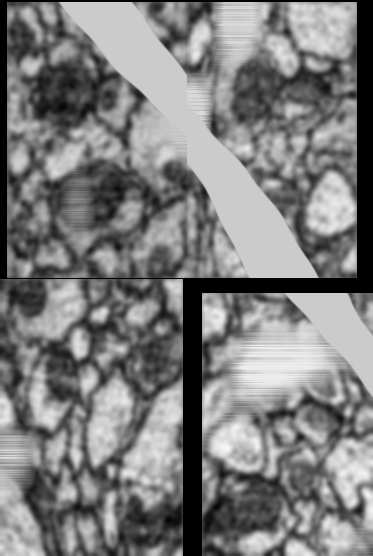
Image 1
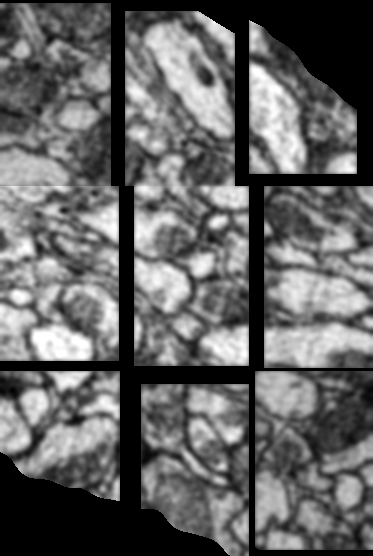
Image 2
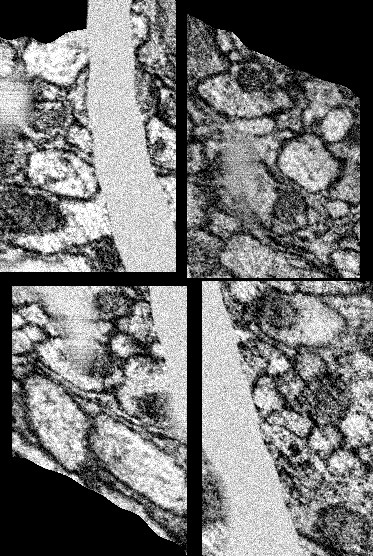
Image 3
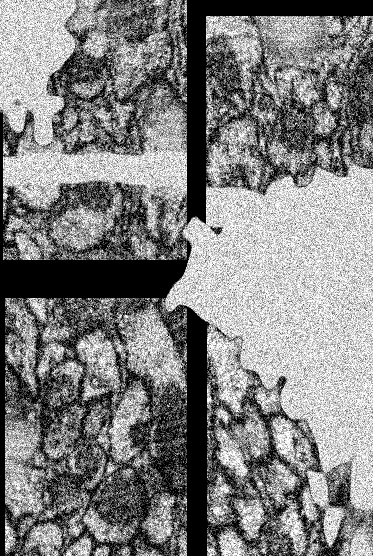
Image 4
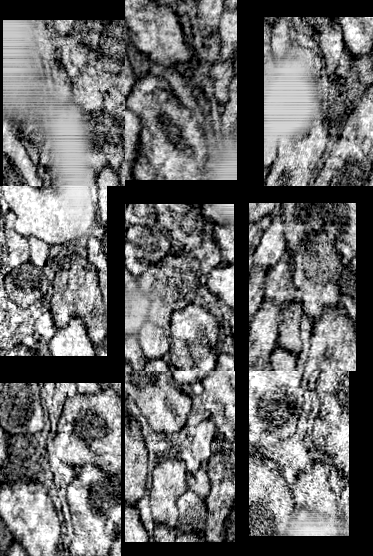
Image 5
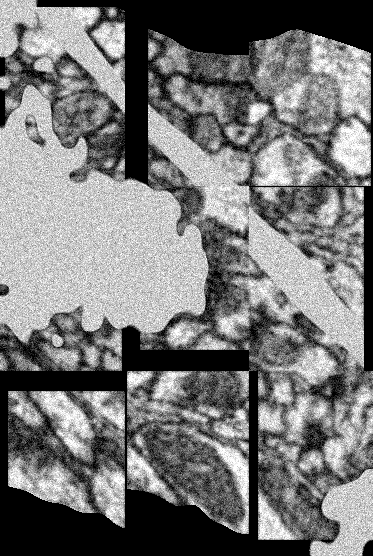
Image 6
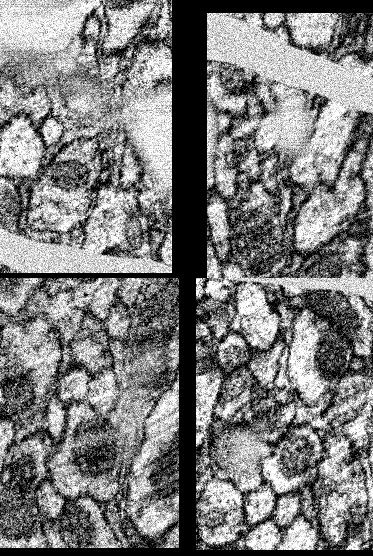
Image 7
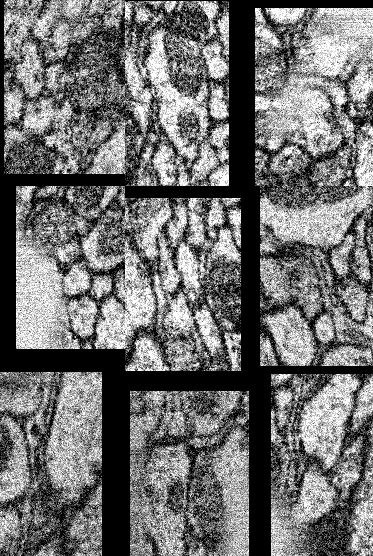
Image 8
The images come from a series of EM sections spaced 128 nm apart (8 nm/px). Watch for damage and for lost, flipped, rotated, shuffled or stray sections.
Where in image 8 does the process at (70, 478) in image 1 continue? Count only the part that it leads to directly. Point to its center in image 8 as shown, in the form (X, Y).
(223, 177)

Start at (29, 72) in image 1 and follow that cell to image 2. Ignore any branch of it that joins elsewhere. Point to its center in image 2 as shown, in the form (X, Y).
(21, 50)

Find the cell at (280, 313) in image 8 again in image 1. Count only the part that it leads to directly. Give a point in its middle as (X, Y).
(333, 208)

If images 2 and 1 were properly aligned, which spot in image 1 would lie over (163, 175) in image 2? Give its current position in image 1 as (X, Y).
(66, 233)

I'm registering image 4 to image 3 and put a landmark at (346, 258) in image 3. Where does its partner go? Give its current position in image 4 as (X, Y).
(121, 97)

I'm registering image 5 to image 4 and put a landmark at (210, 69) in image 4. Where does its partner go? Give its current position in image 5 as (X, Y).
(289, 439)

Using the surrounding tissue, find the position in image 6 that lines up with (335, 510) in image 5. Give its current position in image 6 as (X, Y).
(342, 262)

